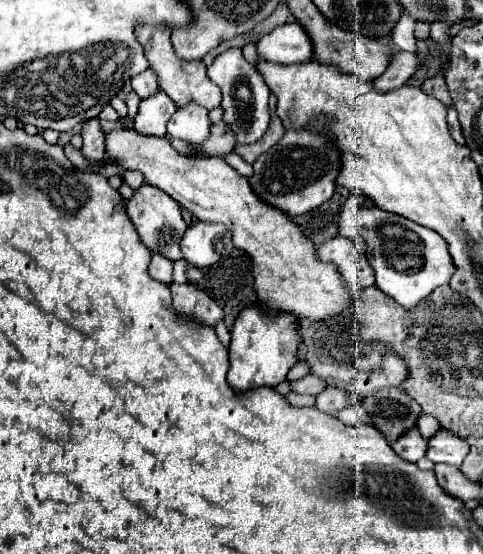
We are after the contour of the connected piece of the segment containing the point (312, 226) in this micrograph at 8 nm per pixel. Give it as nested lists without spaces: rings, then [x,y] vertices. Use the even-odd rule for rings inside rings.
[[[337,187],[335,195],[325,205],[297,217],[295,223],[303,227],[305,235],[311,237],[315,245],[321,245],[323,239],[335,237],[339,233],[339,213],[351,195],[355,193],[345,187]]]

